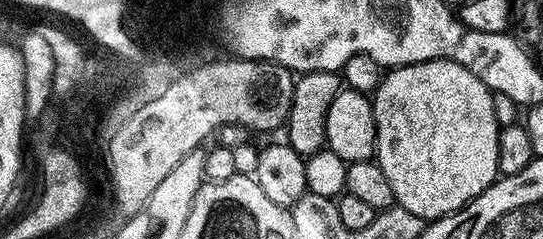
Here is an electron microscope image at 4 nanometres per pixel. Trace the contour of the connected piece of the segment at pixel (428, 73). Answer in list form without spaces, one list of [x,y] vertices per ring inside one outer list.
[[[429,60],[391,68],[381,77],[372,93],[378,139],[376,162],[392,186],[397,207],[416,214],[423,222],[438,220],[452,212],[459,212],[499,179],[500,123],[494,113],[493,99],[495,97],[486,84],[454,60]]]

